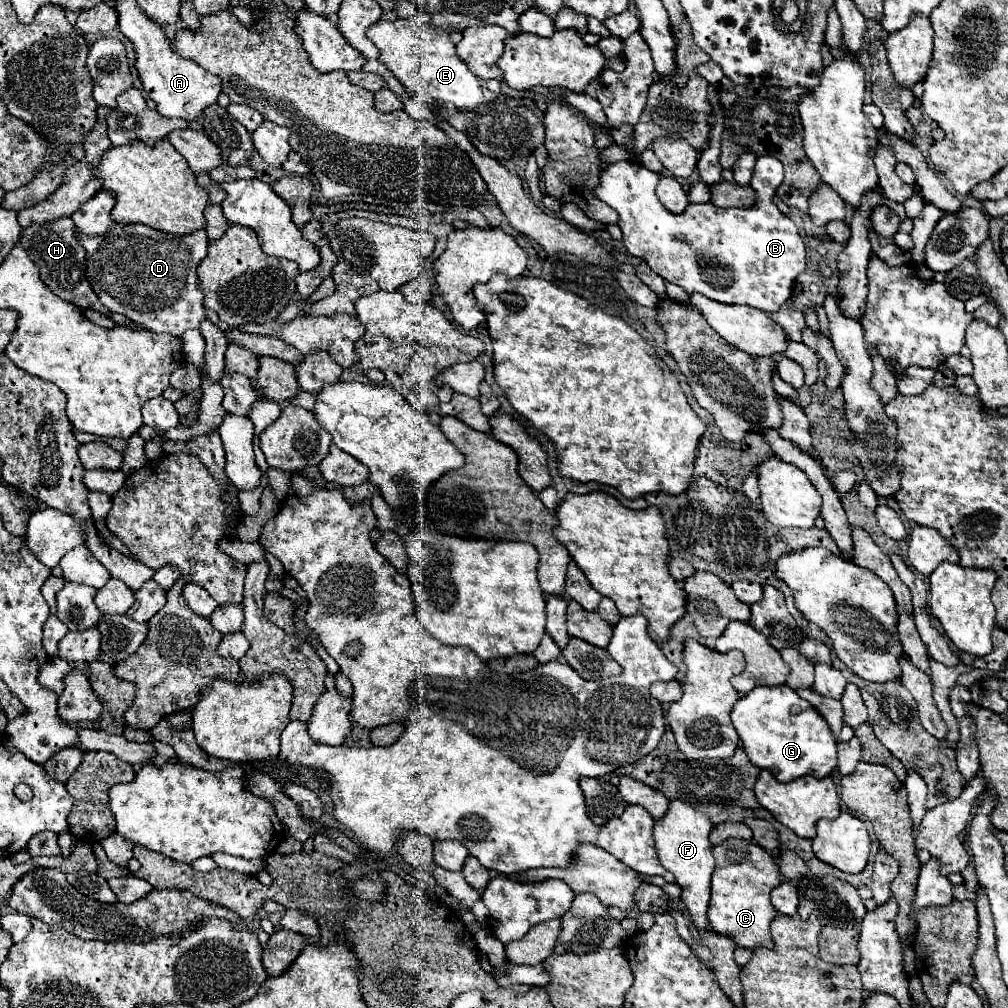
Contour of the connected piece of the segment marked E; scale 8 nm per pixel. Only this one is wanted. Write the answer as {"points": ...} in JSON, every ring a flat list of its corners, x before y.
{"points":[[422,15,422,19,380,19,366,31,366,37,378,47,380,63,384,63,408,91,430,95,434,101,454,105,458,111,472,111,484,103,480,79,472,75,466,63,456,55,456,45,450,41,448,31,434,27,428,15]]}

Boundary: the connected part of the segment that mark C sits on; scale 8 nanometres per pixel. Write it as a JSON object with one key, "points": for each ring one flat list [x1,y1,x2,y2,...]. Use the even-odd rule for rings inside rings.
{"points":[[726,839,714,847,716,867,712,873,712,897,708,907,708,921,712,931,730,937,738,947,772,949,770,921,776,909,770,903,770,891,780,883,780,871,774,859,756,843,744,839]]}

